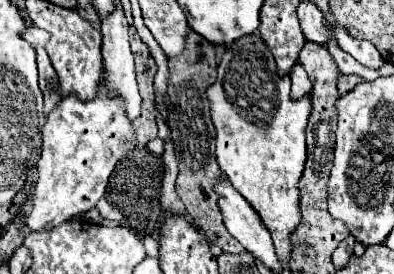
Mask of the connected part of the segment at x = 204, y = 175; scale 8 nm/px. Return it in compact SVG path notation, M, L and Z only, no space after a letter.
M187 31L185 49L179 57L169 57L169 127L171 139L175 147L175 157L179 161L179 175L175 183L175 191L187 207L187 215L193 219L195 225L203 229L207 239L217 245L225 253L243 253L243 245L237 239L231 239L229 231L223 227L223 219L219 215L217 197L211 189L211 183L223 175L219 165L215 163L215 129L209 115L209 101L207 101L207 87L217 79L217 59L215 47L207 43L195 31Z

